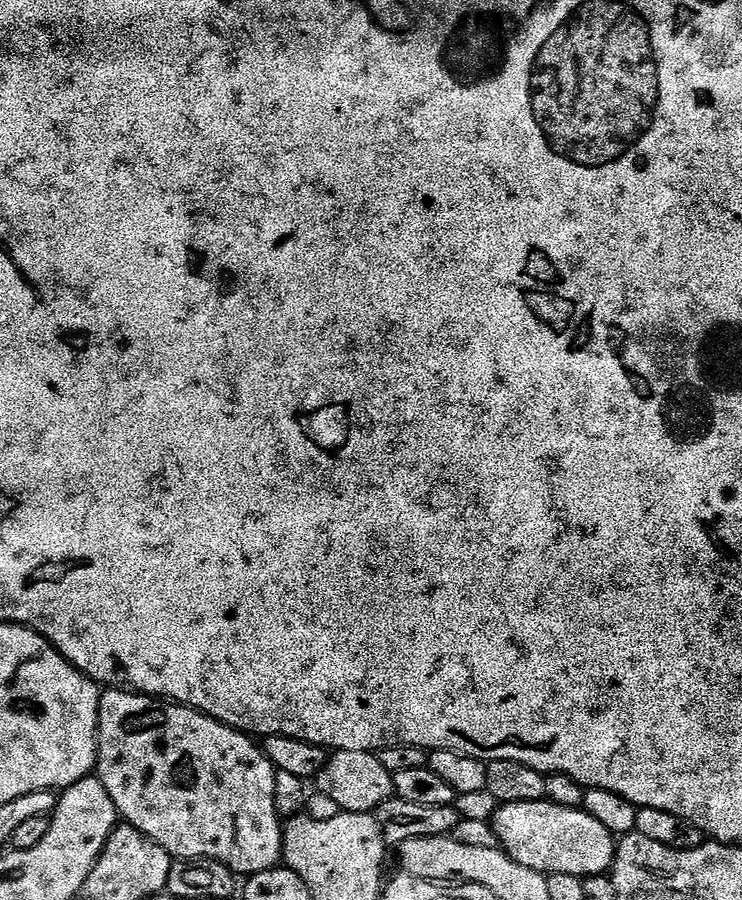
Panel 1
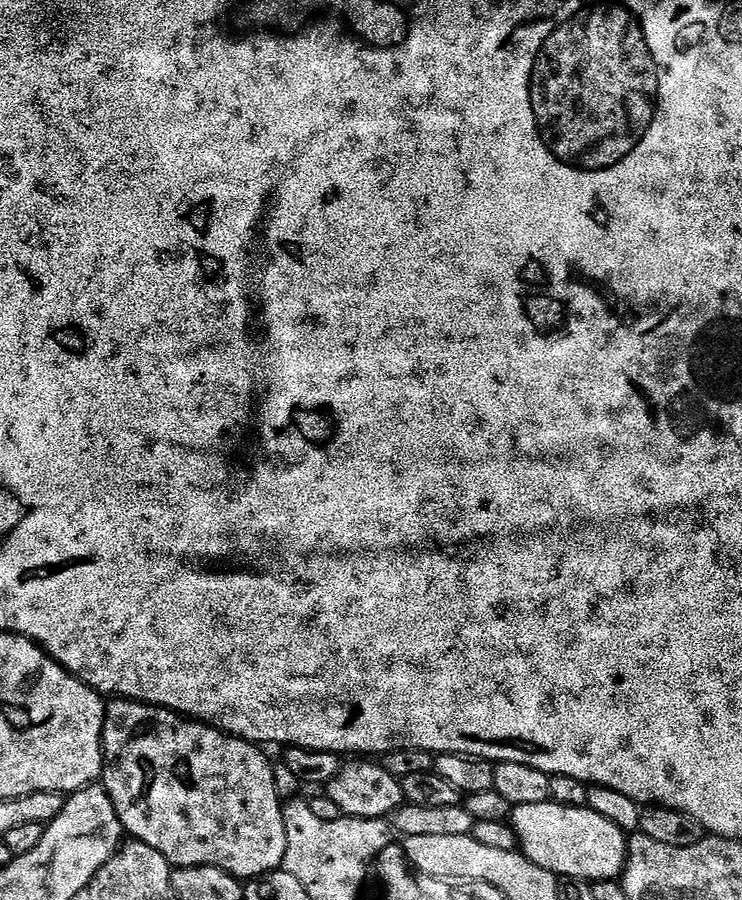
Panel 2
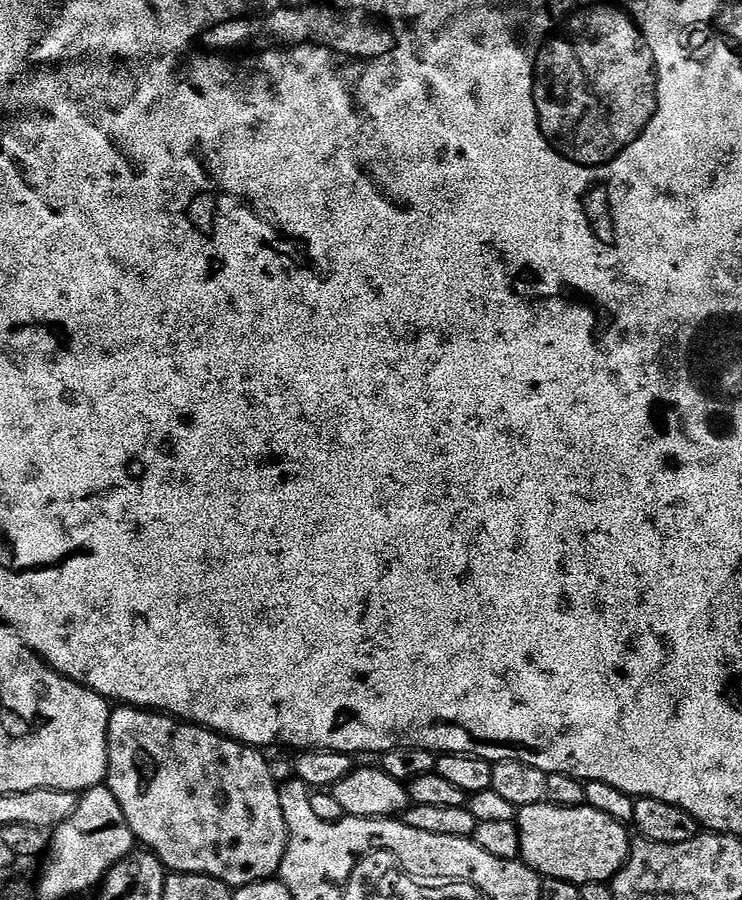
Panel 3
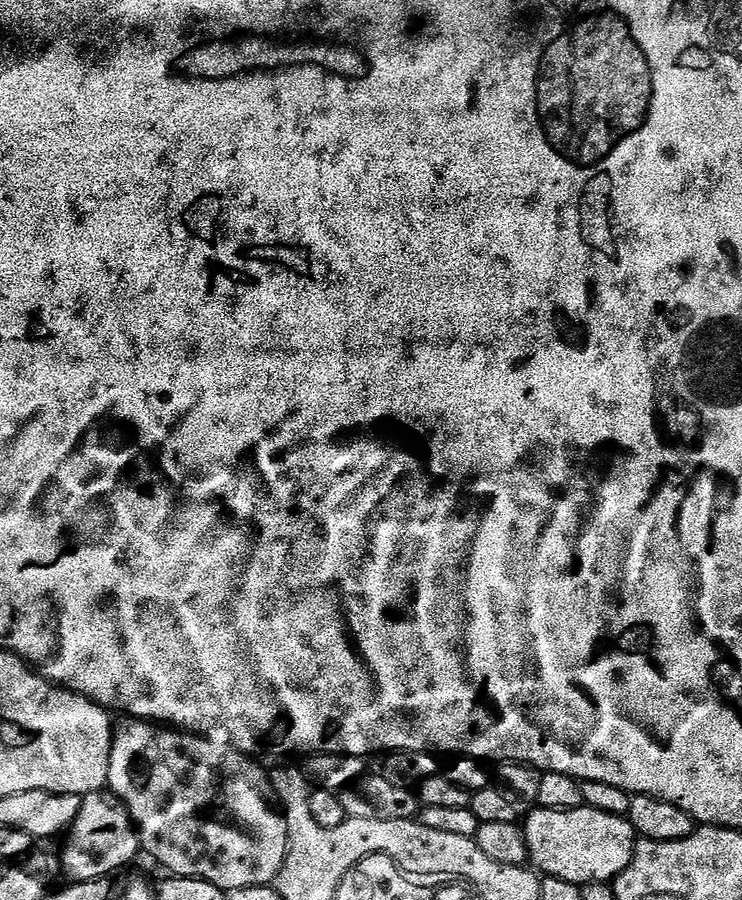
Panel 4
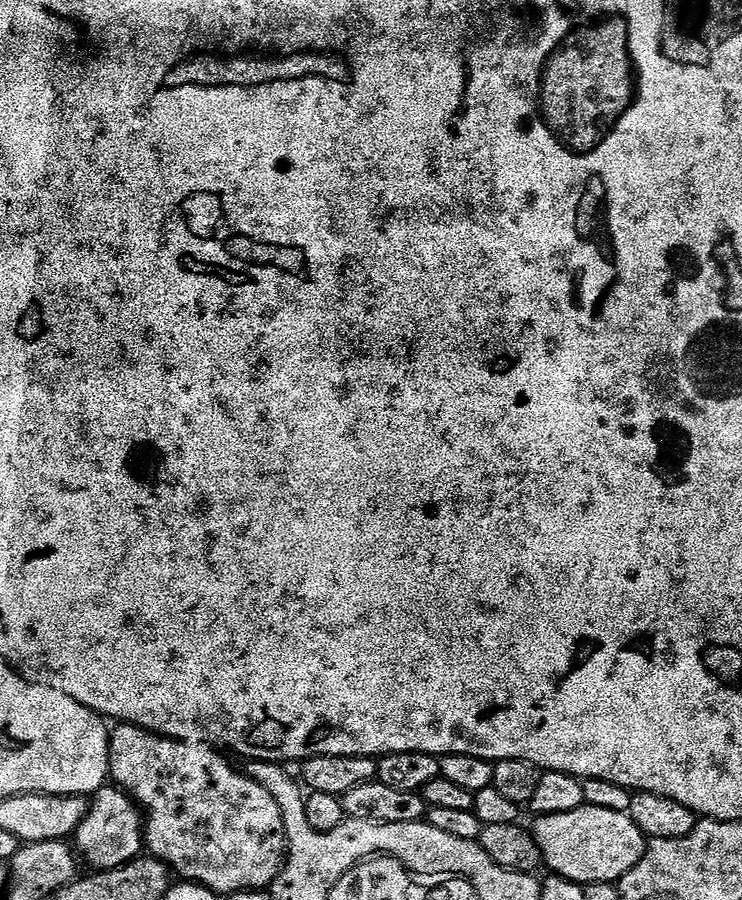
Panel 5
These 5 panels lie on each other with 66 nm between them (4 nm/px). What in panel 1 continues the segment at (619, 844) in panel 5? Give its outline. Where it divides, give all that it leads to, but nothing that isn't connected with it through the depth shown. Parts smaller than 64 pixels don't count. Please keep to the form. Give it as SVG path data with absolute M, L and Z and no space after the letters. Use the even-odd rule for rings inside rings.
M547 798L499 805L494 827L500 848L508 853L510 859L535 872L574 874L581 878L602 876L616 859L617 841L602 822L586 811L558 806Z

